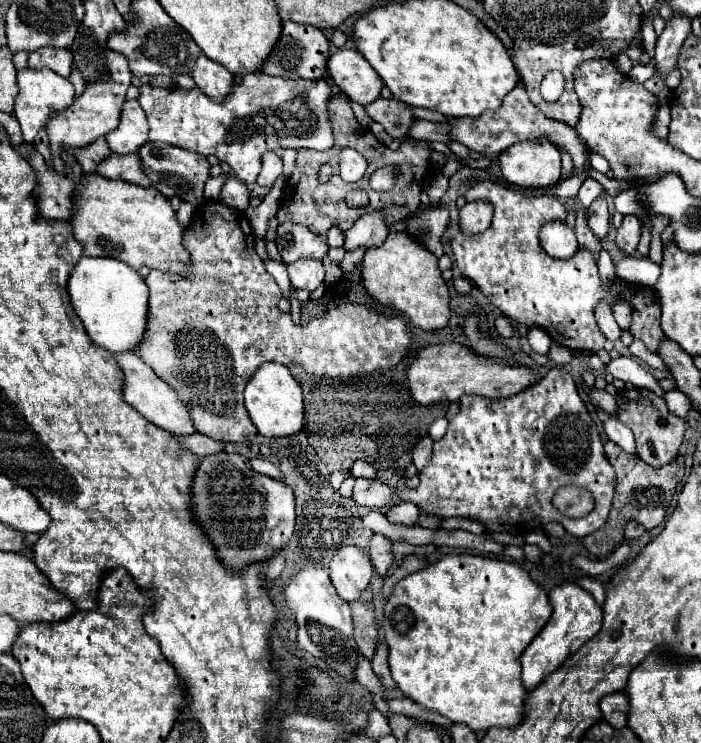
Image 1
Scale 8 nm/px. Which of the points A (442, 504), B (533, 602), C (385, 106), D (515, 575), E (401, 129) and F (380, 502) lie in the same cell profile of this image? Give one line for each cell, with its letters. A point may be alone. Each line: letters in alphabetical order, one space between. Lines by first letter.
A
B D
C E
F

